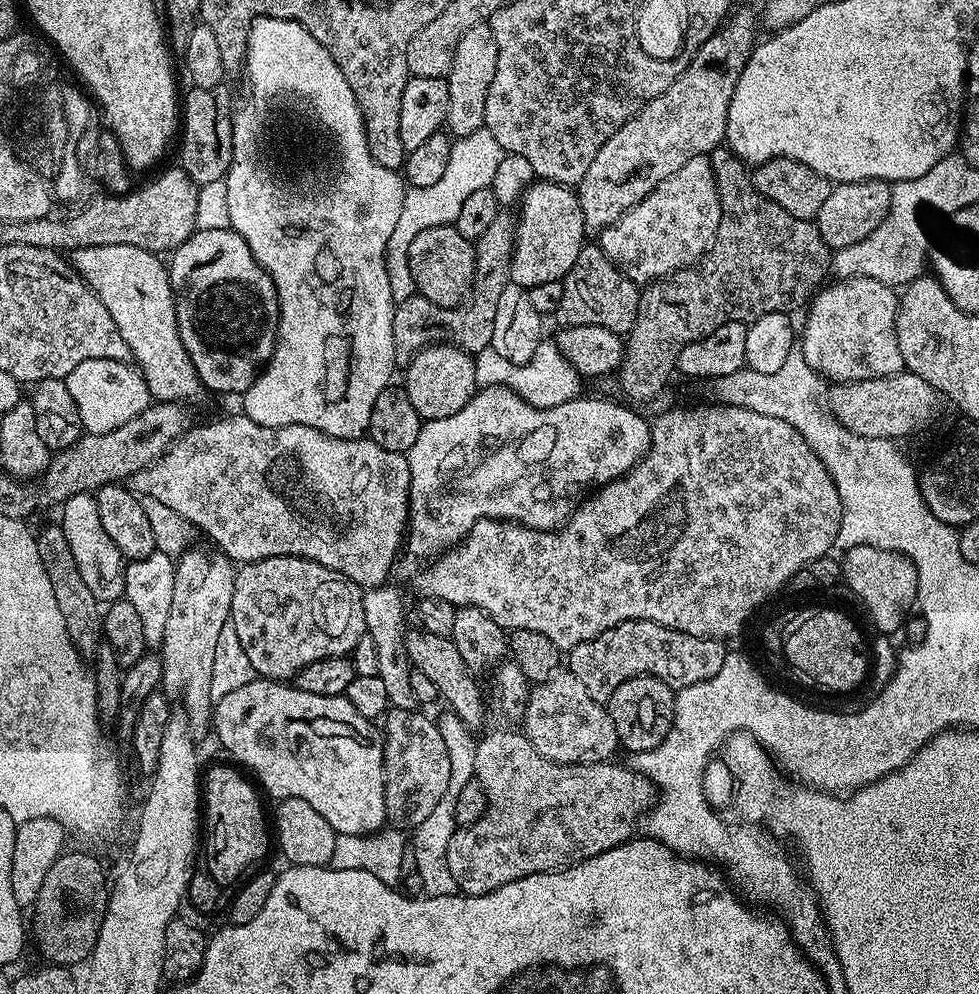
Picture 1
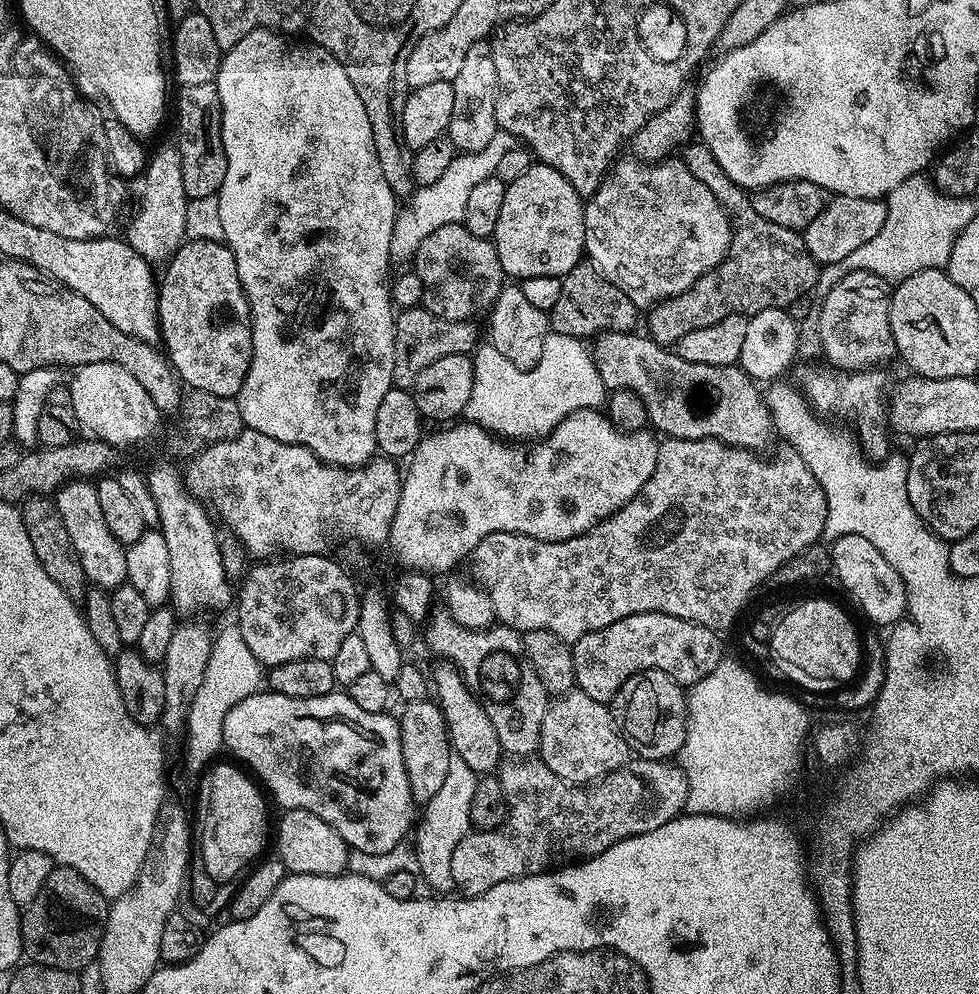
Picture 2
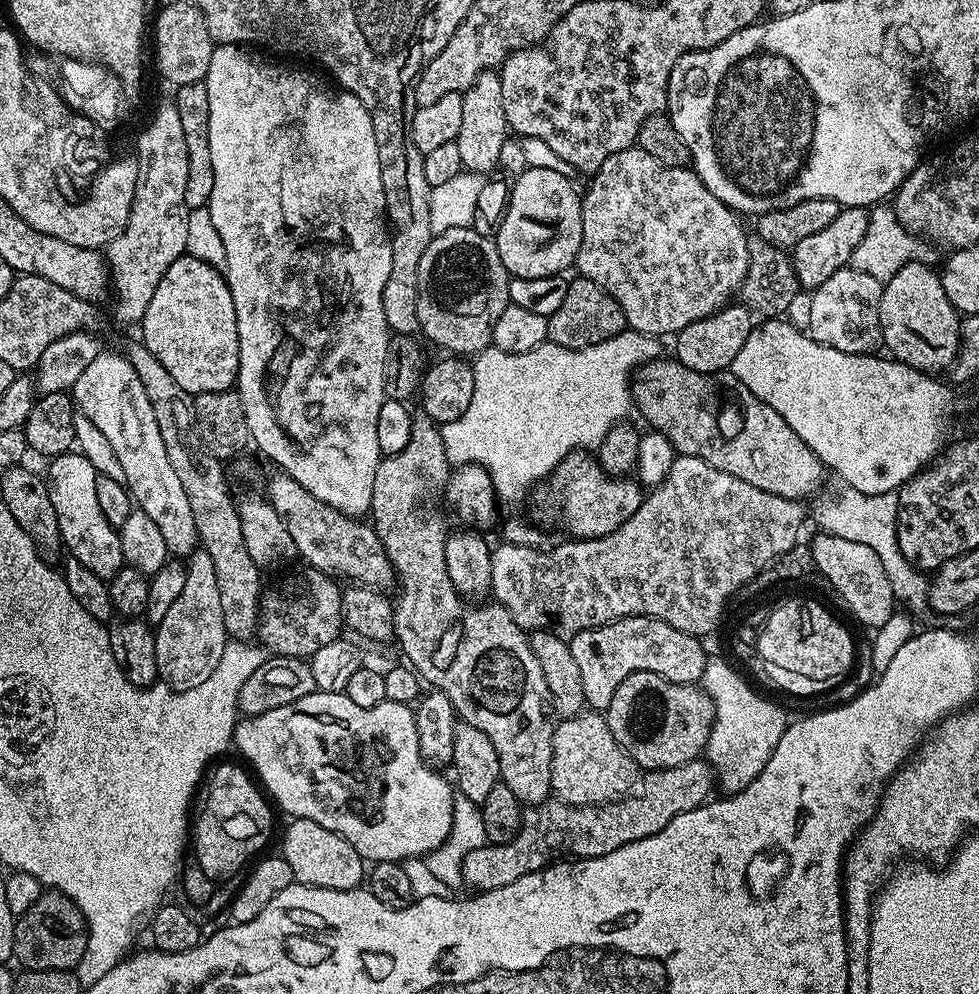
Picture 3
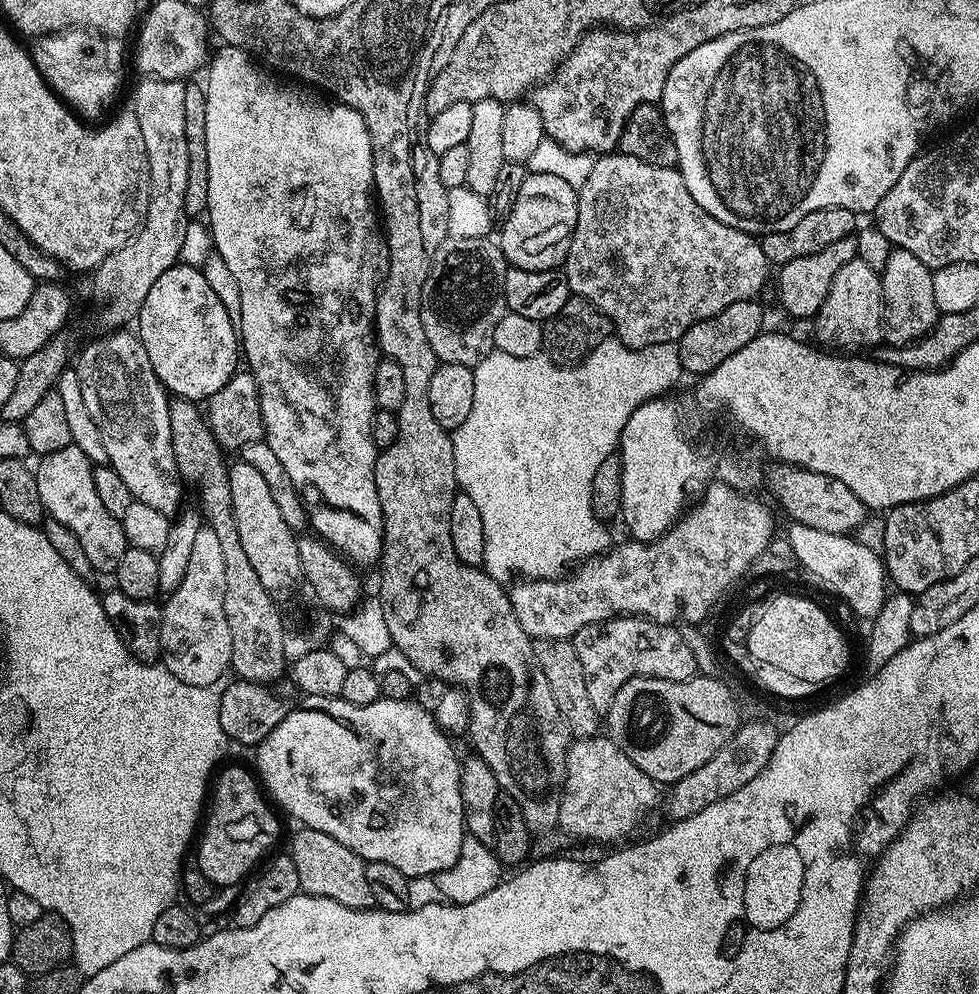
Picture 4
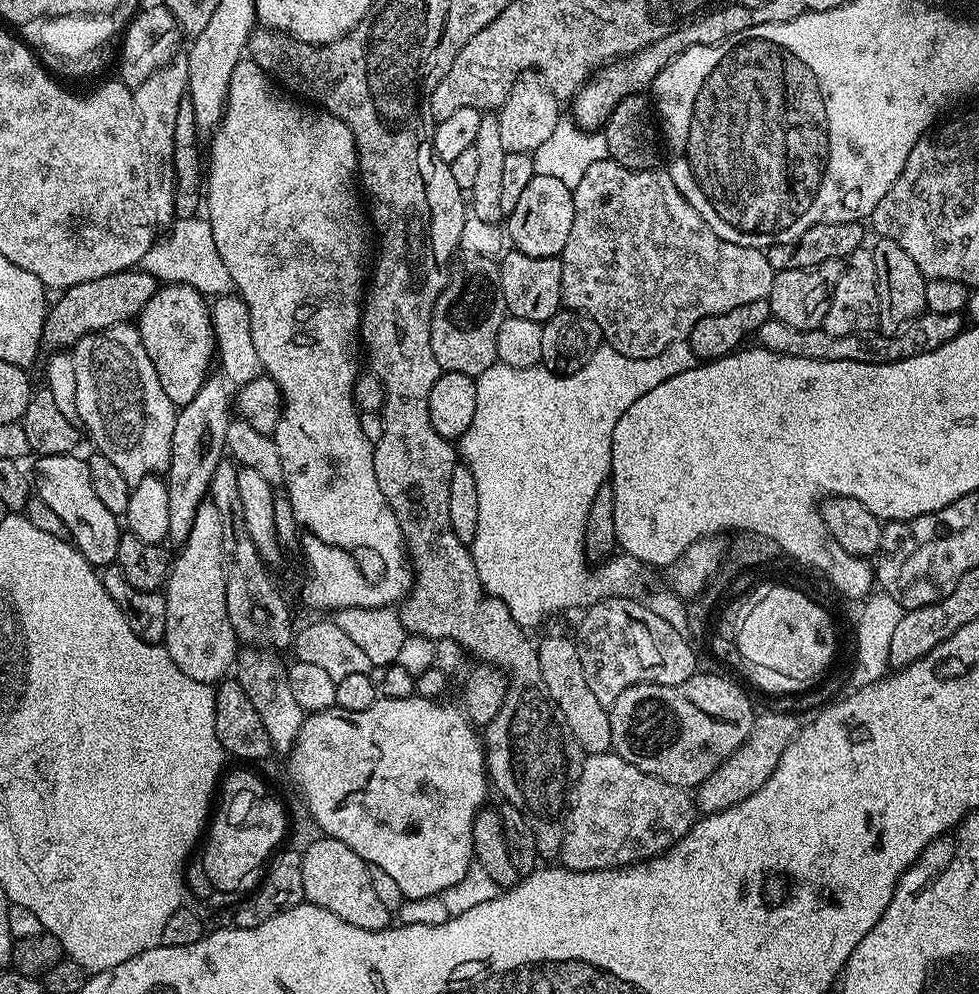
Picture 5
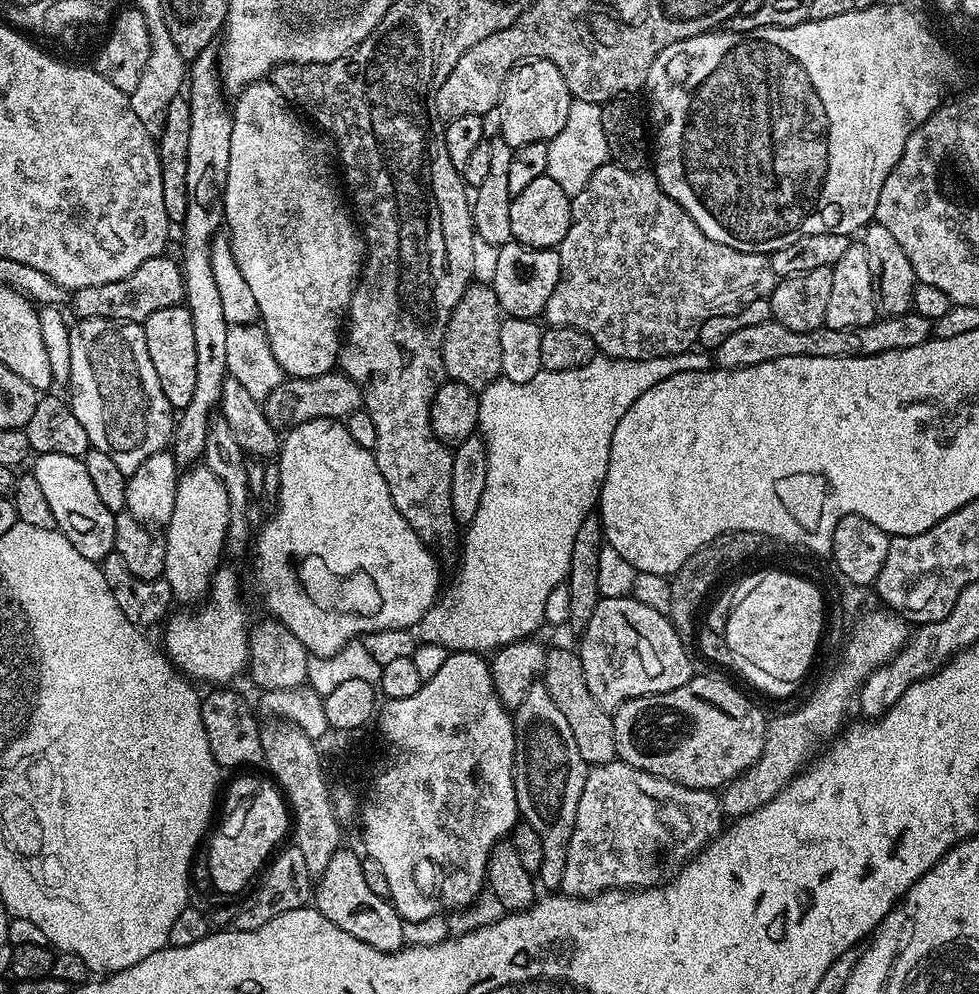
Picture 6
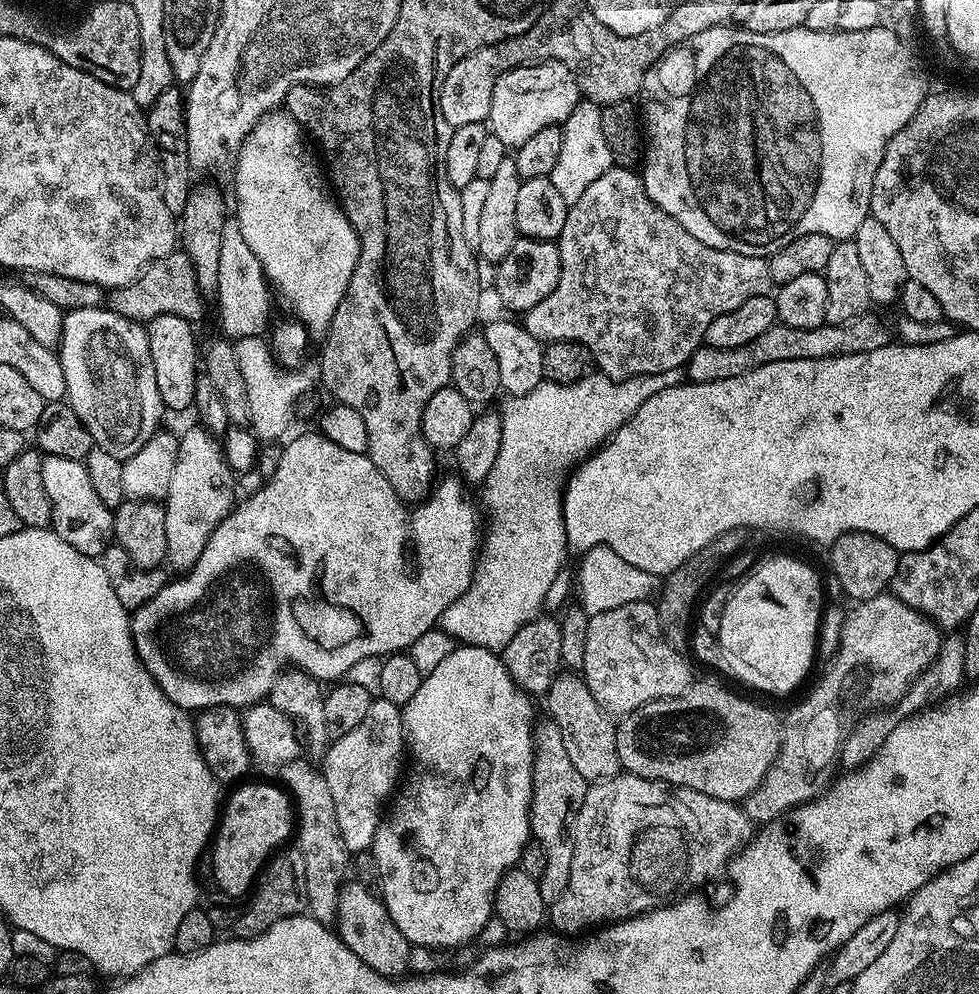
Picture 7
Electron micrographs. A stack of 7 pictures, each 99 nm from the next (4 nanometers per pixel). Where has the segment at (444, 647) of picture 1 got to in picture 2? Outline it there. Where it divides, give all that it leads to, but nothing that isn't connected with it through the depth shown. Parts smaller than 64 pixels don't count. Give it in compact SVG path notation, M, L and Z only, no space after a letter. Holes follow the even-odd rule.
M440 662L437 665L437 668L430 672L430 680L434 685L435 699L448 727L448 741L452 743L453 753L461 756L466 765L470 766L470 770L477 774L495 773L502 763L502 749L498 730L494 730L494 722L490 722L490 714L486 714L484 705L464 685L461 673L447 662Z

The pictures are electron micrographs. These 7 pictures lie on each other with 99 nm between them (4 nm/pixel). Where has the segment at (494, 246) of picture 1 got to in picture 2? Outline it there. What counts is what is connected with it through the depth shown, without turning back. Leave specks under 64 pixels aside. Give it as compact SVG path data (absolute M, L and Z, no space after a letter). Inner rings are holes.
M424 306L403 309L396 316L396 349L392 386L415 389L418 374L422 374L422 370L430 366L430 362L438 362L438 358L446 358L446 354L471 353L478 344L474 325L475 323L467 320L443 320Z

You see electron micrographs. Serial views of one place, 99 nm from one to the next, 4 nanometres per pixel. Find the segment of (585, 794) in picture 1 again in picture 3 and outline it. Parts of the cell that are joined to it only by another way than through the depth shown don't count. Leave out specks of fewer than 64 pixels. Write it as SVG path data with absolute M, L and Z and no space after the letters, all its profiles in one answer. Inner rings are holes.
M704 758L673 768L657 768L645 776L648 777L644 780L644 796L628 794L599 807L576 808L555 798L525 807L520 832L513 840L505 844L487 843L483 848L465 854L461 870L463 883L469 884L473 893L489 892L498 890L498 886L510 886L510 882L518 882L518 878L534 874L561 858L610 854L610 850L618 850L618 846L626 846L626 842L658 834L670 818L699 808L713 795L714 773Z

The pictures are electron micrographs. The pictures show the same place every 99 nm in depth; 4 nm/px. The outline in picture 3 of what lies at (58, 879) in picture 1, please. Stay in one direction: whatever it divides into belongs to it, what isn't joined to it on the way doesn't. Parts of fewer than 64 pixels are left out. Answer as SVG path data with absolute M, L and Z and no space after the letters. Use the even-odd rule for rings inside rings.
M55 890L41 891L38 902L26 914L22 914L15 921L16 937L12 939L12 950L15 959L24 963L23 967L28 970L72 970L76 963L84 957L84 951L88 945L88 920L78 910L78 906L70 897Z

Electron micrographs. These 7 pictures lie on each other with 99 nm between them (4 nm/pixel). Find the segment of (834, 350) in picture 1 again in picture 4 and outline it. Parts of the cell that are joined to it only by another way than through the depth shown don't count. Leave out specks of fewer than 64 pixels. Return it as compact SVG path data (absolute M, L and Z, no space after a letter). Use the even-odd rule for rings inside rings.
M859 258L846 262L846 266L842 266L842 270L834 274L834 282L830 282L826 302L822 302L814 318L816 336L821 340L821 345L832 350L875 349L885 339L884 295L880 289L880 278L879 271L872 269L867 262Z

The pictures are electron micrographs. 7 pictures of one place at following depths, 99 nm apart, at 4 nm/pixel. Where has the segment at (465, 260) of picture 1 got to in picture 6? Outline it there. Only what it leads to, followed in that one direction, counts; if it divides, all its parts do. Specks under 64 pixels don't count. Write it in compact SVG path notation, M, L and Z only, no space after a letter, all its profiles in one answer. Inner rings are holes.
M472 282L462 294L462 298L458 298L458 306L454 306L454 310L450 314L450 322L446 326L440 353L447 379L457 380L462 382L462 386L470 386L477 390L483 390L487 384L501 379L501 319L500 303L491 283Z

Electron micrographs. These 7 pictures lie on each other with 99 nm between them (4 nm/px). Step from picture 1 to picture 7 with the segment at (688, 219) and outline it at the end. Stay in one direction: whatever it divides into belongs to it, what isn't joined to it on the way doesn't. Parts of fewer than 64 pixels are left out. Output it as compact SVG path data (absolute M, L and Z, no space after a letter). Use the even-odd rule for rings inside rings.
M613 166L610 170L606 170L606 174L602 174L602 178L596 179L583 192L582 198L578 198L578 202L570 205L566 226L562 226L558 247L560 250L558 286L554 286L554 290L550 290L550 294L546 294L546 298L542 298L542 302L538 302L538 306L523 313L522 325L534 338L545 345L553 344L555 340L569 340L584 344L592 355L593 365L612 380L629 380L632 376L649 376L666 370L684 368L696 348L704 344L706 326L710 326L710 322L714 322L714 318L718 318L718 314L738 310L738 306L742 306L742 302L747 302L749 298L767 296L774 288L765 257L723 252L706 246L706 242L698 242L698 238L694 238L694 234L690 234L690 230L686 230L686 226L682 226L674 218L670 218L670 214L666 214L666 210L662 210L648 197L643 179L630 168Z

